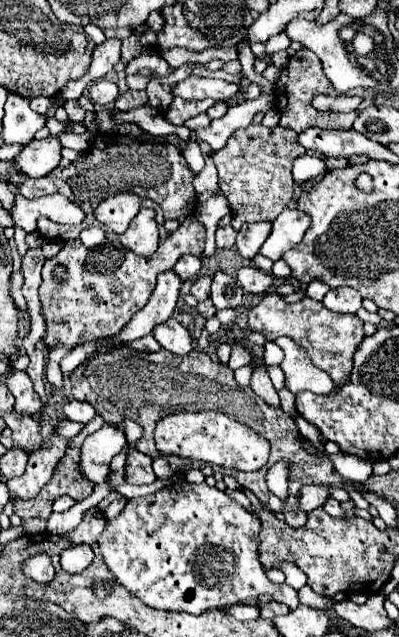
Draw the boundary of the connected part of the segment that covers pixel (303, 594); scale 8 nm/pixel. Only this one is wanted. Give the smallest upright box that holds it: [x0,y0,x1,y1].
[298,585,336,610]

